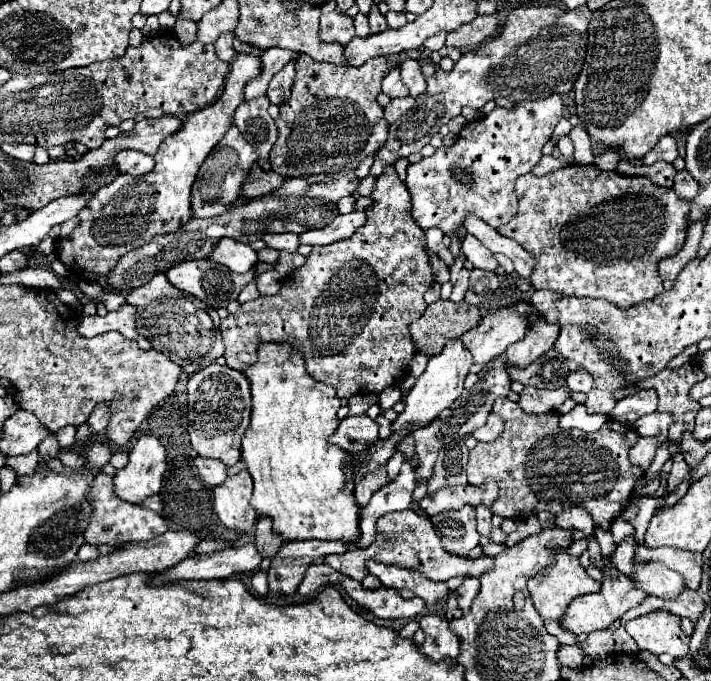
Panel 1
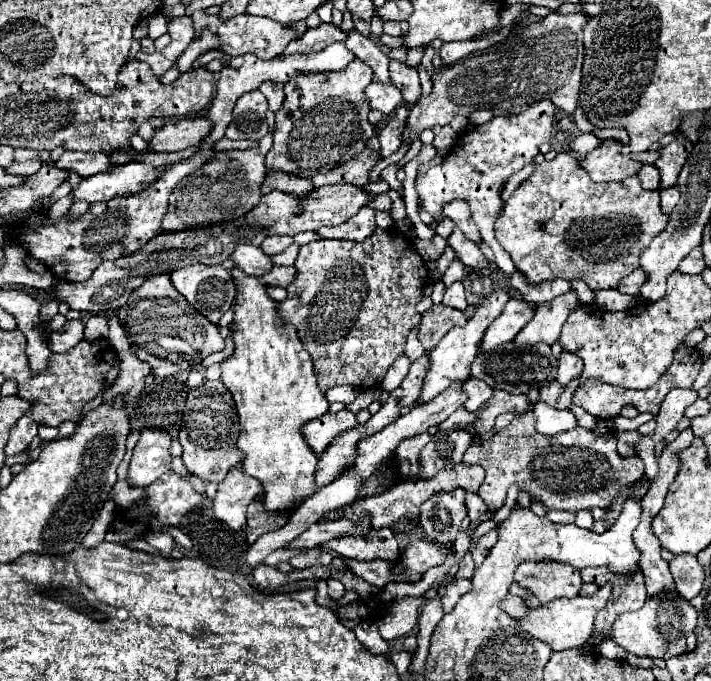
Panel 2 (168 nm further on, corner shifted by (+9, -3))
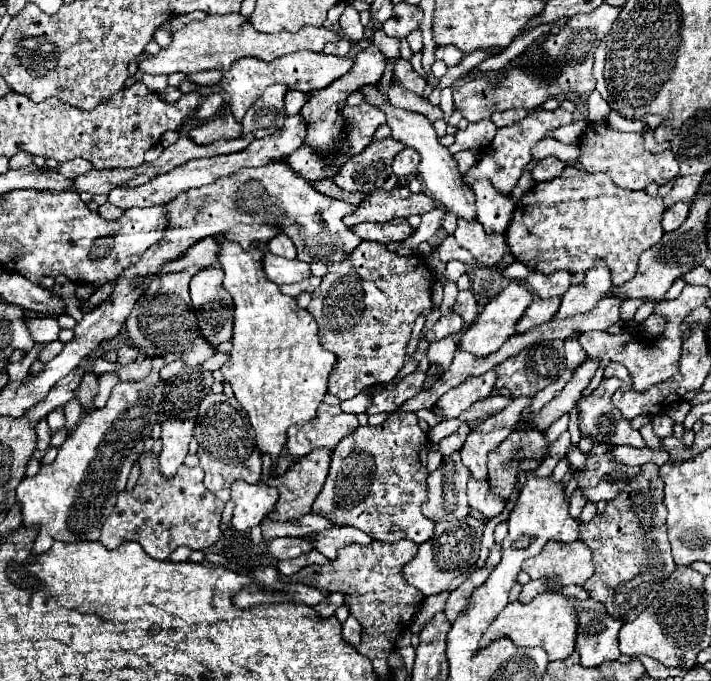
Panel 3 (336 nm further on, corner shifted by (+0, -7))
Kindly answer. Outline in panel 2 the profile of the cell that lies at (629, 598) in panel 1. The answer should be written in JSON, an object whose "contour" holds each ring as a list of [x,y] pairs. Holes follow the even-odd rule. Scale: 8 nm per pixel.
{"contour":[[[604,584],[596,594],[592,596],[574,596],[574,598],[556,598],[544,606],[538,608],[530,608],[524,604],[522,596],[504,596],[504,600],[500,600],[500,608],[512,616],[520,628],[524,628],[524,632],[528,632],[530,636],[534,636],[536,640],[546,642],[554,652],[560,650],[568,650],[568,648],[578,648],[584,646],[586,640],[592,636],[592,622],[596,618],[596,614],[606,606],[608,598],[612,594],[612,586]]]}

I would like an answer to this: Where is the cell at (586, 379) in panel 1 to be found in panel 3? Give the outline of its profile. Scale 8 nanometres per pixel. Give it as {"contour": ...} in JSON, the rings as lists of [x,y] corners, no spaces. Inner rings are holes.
{"contour":[[[565,340],[565,358],[567,358],[567,368],[571,372],[577,372],[577,368],[587,360],[585,350],[581,348],[581,344],[577,344],[577,340]]]}

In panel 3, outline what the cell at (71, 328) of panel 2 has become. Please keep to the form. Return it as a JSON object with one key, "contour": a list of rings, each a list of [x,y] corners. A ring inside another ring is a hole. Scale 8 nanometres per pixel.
{"contour":[[[53,340],[53,342],[49,342],[49,344],[45,344],[45,348],[39,352],[39,360],[41,362],[49,362],[49,360],[53,360],[61,350],[63,350],[63,342],[61,340]]]}

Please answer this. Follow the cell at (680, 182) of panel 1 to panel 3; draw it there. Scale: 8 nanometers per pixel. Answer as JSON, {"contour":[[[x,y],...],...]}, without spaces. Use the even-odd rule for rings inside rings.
{"contour":[[[677,202],[677,204],[673,204],[673,208],[667,208],[665,216],[663,216],[663,230],[673,232],[675,228],[679,228],[683,224],[687,212],[689,212],[687,202]]]}

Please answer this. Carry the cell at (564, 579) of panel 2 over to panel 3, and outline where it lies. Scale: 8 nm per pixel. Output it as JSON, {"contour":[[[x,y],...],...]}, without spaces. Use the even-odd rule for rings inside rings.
{"contour":[[[545,544],[545,548],[533,556],[527,558],[523,564],[523,572],[527,572],[531,576],[531,580],[545,580],[551,588],[555,586],[583,586],[591,576],[593,576],[593,564],[591,564],[591,552],[589,548],[585,548],[585,544]]]}

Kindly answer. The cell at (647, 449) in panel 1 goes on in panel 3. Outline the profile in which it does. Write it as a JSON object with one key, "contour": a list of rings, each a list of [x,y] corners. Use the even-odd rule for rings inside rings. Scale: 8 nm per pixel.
{"contour":[[[603,380],[591,396],[581,400],[579,404],[579,420],[581,420],[581,434],[591,436],[593,442],[605,442],[609,446],[633,446],[643,448],[645,440],[641,438],[639,430],[629,426],[629,420],[619,418],[617,410],[611,404],[613,392],[621,386],[619,380]]]}

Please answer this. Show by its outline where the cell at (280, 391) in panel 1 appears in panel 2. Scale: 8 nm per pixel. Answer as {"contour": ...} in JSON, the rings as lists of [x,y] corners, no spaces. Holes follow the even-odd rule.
{"contour":[[[240,268],[230,270],[236,282],[236,298],[234,298],[234,354],[220,362],[222,366],[222,384],[230,390],[240,416],[240,438],[238,448],[246,454],[242,462],[242,470],[248,476],[258,478],[264,484],[264,506],[268,510],[292,510],[300,502],[304,502],[310,494],[314,494],[314,472],[318,464],[318,456],[308,448],[302,426],[318,416],[328,412],[328,400],[320,392],[314,376],[312,356],[304,350],[304,344],[292,324],[284,324],[278,316],[278,302],[272,300],[266,292],[266,286],[260,284],[260,278],[252,278]]]}

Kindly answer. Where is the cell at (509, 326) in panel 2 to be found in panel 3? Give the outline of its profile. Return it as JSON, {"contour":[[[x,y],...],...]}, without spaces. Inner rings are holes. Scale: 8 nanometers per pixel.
{"contour":[[[549,298],[549,300],[533,300],[531,306],[525,310],[525,314],[521,316],[521,320],[515,326],[515,332],[525,332],[531,330],[535,326],[541,326],[545,322],[549,322],[553,318],[553,314],[557,312],[561,300],[559,298]]]}

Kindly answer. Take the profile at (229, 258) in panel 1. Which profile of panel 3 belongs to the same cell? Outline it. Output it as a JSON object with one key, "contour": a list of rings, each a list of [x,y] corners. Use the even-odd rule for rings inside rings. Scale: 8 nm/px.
{"contour":[[[269,252],[263,256],[263,272],[275,284],[293,284],[311,274],[307,262],[301,262],[297,258],[287,260]]]}

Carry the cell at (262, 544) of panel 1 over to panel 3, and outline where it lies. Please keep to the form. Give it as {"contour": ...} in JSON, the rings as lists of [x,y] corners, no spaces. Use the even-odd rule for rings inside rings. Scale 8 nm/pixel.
{"contour":[[[329,448],[313,450],[307,456],[303,456],[301,460],[297,460],[285,472],[285,476],[271,476],[269,466],[263,464],[263,476],[261,476],[261,480],[275,482],[275,484],[269,484],[269,486],[277,486],[279,488],[277,506],[273,508],[273,512],[267,514],[267,520],[271,520],[271,522],[289,522],[289,520],[297,520],[297,518],[309,514],[311,506],[313,506],[313,502],[317,498],[317,492],[323,488],[323,482],[325,482],[327,470],[329,470],[329,460],[331,460],[331,450]]]}

